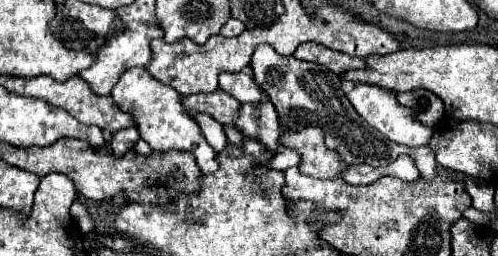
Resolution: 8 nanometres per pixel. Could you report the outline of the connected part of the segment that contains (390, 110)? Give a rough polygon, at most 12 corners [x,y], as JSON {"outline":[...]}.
{"outline":[[356,84],[348,100],[388,140],[426,146],[432,128],[418,124],[396,94]]}

